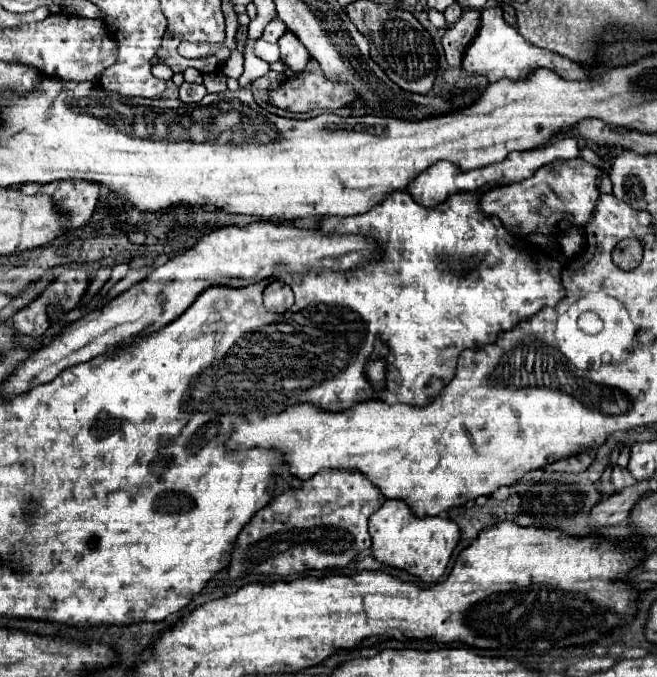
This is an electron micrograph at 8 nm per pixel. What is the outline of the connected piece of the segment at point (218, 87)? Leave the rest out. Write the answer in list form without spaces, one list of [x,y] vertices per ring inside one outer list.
[[[210,73],[210,75],[204,75],[204,87],[208,89],[208,93],[222,93],[226,91],[226,75],[224,73]]]

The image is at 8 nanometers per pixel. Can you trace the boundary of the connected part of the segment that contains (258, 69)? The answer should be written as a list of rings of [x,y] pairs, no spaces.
[[[248,41],[248,55],[246,55],[246,63],[244,63],[244,73],[242,73],[242,77],[238,79],[240,87],[250,85],[254,79],[264,77],[264,75],[270,71],[268,63],[264,63],[264,61],[258,59],[256,55],[252,55],[252,43],[254,43],[254,41]]]

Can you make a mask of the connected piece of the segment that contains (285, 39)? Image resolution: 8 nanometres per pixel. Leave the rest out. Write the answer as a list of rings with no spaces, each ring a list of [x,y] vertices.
[[[286,31],[280,41],[278,41],[280,53],[282,53],[282,61],[294,71],[300,73],[306,63],[310,61],[310,53],[306,51],[306,47],[302,45],[302,41],[298,41],[298,37],[292,31]]]

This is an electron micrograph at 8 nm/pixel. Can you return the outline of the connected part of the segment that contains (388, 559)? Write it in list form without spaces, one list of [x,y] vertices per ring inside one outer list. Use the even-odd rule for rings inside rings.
[[[386,501],[368,521],[372,537],[372,557],[384,565],[404,569],[424,583],[436,583],[458,545],[460,531],[452,519],[442,517],[416,517],[404,501]]]

